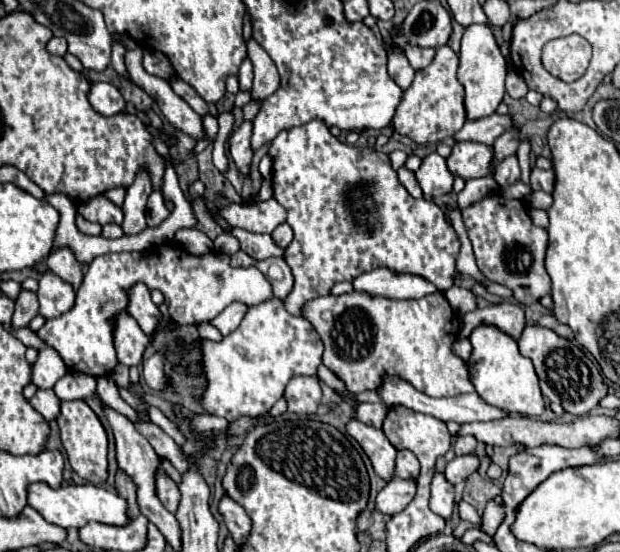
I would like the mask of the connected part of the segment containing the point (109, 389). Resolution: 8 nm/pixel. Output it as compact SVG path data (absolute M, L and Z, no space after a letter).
M110 375L98 379L98 387L96 387L96 391L98 391L100 399L102 399L106 405L114 407L116 411L120 411L122 415L126 415L126 417L136 425L136 411L134 411L134 409L120 397L120 393L118 393L118 385L114 383L114 379L112 379Z

